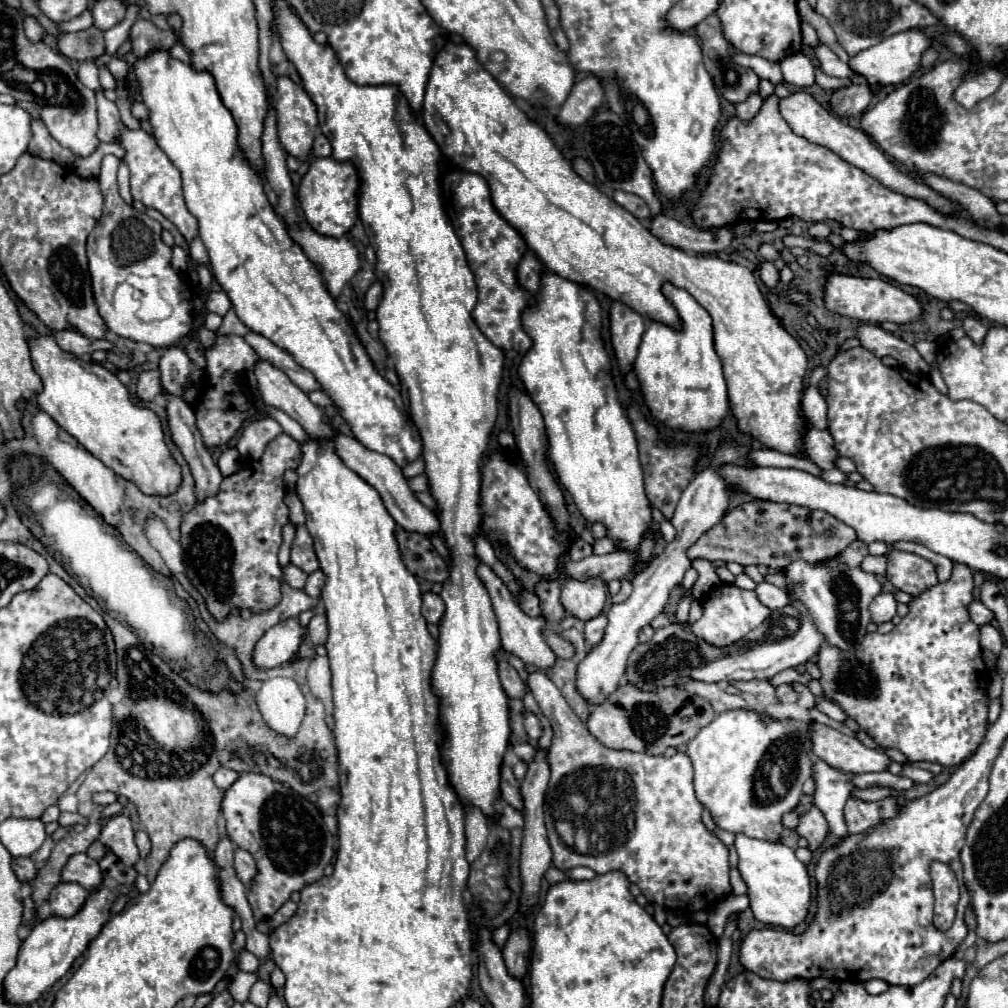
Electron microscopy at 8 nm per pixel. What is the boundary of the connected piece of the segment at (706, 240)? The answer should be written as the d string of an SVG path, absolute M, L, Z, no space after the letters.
M666 214L652 218L650 230L664 244L682 248L684 252L690 254L714 254L724 250L734 240L730 226L720 230L698 230L698 228L688 228Z

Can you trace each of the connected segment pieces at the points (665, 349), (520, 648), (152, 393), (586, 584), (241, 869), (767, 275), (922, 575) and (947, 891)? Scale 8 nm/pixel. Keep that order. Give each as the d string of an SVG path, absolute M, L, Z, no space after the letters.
M672 284L664 286L664 296L674 304L674 308L678 310L682 322L684 322L684 330L676 332L664 324L658 322L650 322L640 348L638 348L638 356L634 362L634 374L640 382L642 388L642 396L644 402L652 414L652 418L656 422L666 424L672 430L682 430L682 432L708 432L714 430L722 424L722 420L728 414L728 396L726 396L726 380L722 376L722 364L720 358L714 352L714 338L712 338L712 320L708 316L708 312L686 292L680 288L674 288Z
M480 564L478 566L478 576L484 582L486 590L490 592L490 600L492 600L492 608L498 620L498 628L500 628L500 640L502 640L502 648L508 654L518 656L522 662L528 662L528 666L536 666L540 670L550 670L556 662L554 652L550 652L546 640L542 640L542 618L530 618L526 616L520 606L516 604L516 600L512 598L510 590L506 588L506 584L492 572L490 566Z
M148 370L142 372L136 384L136 396L142 402L152 402L158 394L162 392L162 384L160 384L160 372L158 370Z
M568 578L562 586L562 604L580 620L598 616L606 602L606 582L600 578Z
M234 850L234 868L236 868L236 874L238 878L244 882L244 886L248 888L254 874L256 874L256 864L254 864L254 858L246 852L246 850Z
M764 262L762 266L760 266L760 278L762 278L762 282L766 284L766 286L776 286L778 284L778 270L774 268L774 264L770 264L770 262Z
M888 546L886 560L886 578L896 590L916 596L918 592L924 592L936 584L936 566L918 554Z
M932 862L930 864L930 878L934 884L934 926L938 930L948 930L950 924L956 918L956 904L958 904L958 882L954 872L942 864Z

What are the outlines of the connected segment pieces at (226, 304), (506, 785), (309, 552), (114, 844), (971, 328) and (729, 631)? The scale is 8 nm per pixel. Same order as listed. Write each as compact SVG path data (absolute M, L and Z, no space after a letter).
M222 290L210 292L208 302L206 302L206 308L208 308L210 312L216 312L216 314L224 316L224 314L230 310L230 298L228 298L226 292L222 292Z
M508 764L502 766L502 780L500 780L500 790L502 790L502 798L514 806L516 810L524 812L524 804L522 804L522 796L520 796L520 784L516 780L516 776L512 774L512 768Z
M298 526L296 528L296 538L294 538L294 544L292 544L290 562L294 566L302 568L308 574L320 568L320 562L318 562L316 552L314 552L314 542L312 542L312 536L308 534L306 526Z
M118 814L112 816L100 832L98 838L104 846L108 846L118 858L122 858L126 864L136 864L138 862L138 848L134 844L134 824L128 816Z
M966 316L966 318L964 318L964 332L966 332L966 336L968 336L974 344L982 346L988 330L986 330L986 326L984 326L976 316Z
M734 584L716 586L710 592L706 592L702 596L702 600L704 600L704 614L698 622L692 624L692 632L698 638L702 638L714 646L726 646L726 644L740 640L750 630L754 630L758 624L762 624L766 620L766 616L770 614L770 610L756 598L756 592L740 590Z

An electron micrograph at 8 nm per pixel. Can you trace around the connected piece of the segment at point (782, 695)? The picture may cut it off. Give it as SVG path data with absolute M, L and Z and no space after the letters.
M782 684L776 688L776 697L781 703L794 703L798 695L788 684Z

